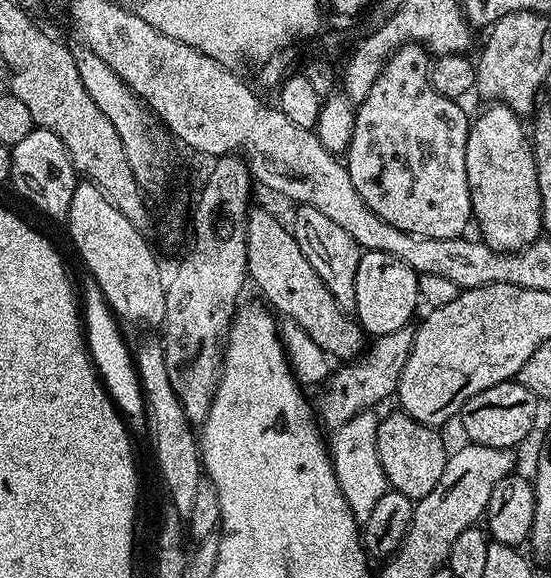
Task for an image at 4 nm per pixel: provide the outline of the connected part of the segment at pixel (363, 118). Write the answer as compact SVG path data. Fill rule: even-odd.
M407 42L392 54L367 100L355 110L353 135L347 151L347 165L355 192L363 196L367 208L387 224L424 238L459 238L471 226L473 209L467 184L467 136L471 125L462 103L443 96L433 86L431 55L416 42Z

